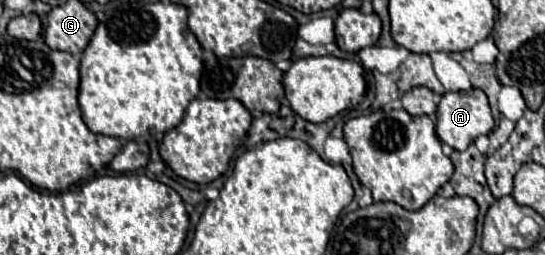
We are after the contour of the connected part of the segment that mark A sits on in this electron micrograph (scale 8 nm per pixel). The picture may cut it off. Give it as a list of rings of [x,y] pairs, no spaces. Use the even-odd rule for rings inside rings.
[[[481,89],[471,91],[457,91],[457,93],[445,93],[437,107],[437,135],[443,143],[457,151],[465,151],[469,143],[473,143],[475,137],[487,135],[493,129],[495,121],[491,115],[491,107],[487,101],[487,95]]]

